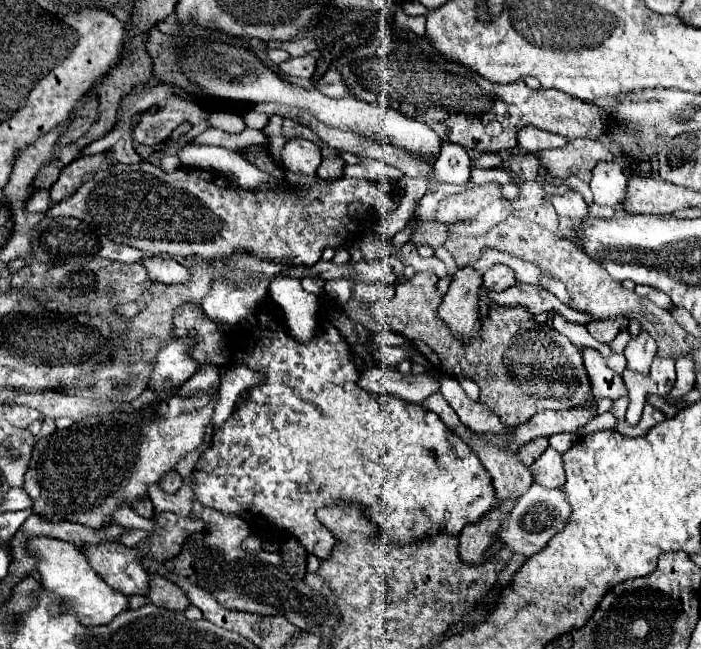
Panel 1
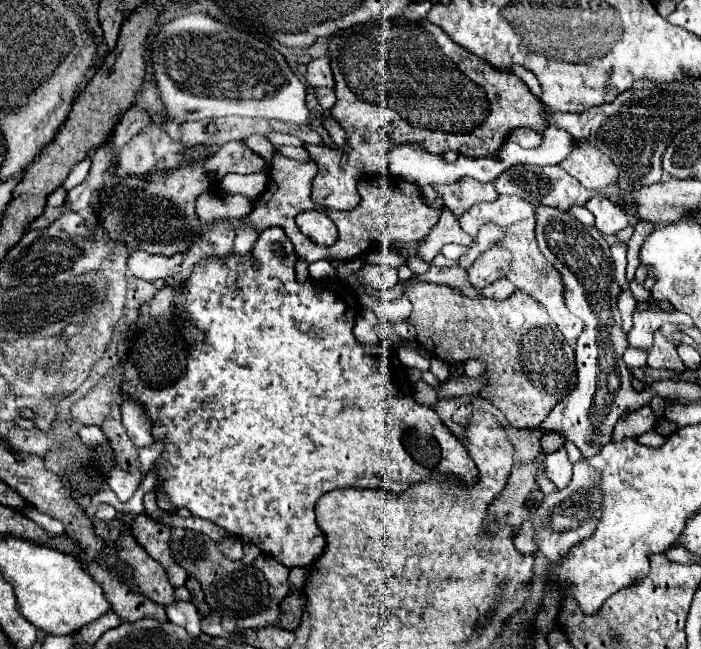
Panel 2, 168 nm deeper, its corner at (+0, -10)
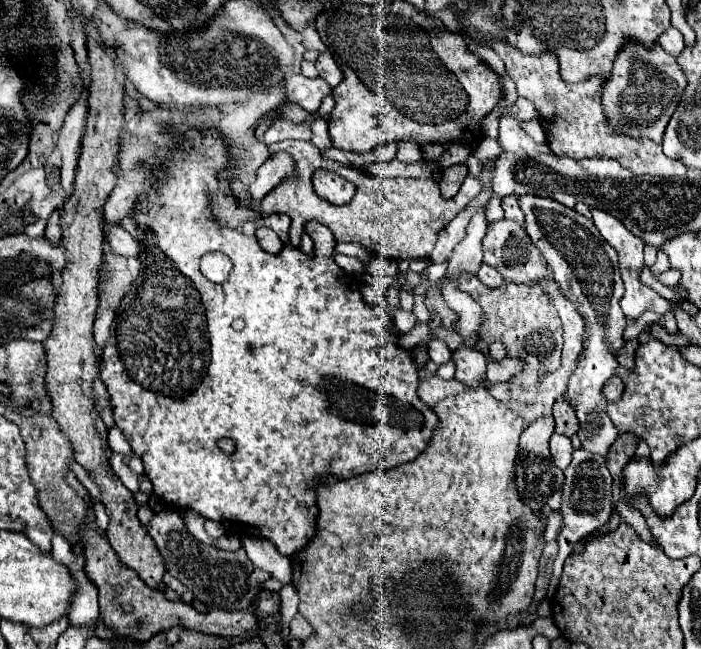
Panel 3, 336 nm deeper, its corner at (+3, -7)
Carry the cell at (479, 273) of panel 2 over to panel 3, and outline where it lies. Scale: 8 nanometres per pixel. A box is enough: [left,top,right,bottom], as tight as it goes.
[483,219,551,283]

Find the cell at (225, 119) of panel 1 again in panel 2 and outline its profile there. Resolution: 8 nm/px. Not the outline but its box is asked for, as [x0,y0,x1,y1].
[242,134,274,166]

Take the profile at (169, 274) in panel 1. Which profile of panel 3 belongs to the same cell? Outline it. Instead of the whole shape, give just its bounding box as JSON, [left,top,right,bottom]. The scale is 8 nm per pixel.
[103,223,139,257]

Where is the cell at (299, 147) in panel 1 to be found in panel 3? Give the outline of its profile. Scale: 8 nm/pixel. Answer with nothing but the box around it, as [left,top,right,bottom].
[261,141,483,261]

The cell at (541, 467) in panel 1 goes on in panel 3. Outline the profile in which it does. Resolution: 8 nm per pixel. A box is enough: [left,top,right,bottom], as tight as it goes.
[551,433,573,469]

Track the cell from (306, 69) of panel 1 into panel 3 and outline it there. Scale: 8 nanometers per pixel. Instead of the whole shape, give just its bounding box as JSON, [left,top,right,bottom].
[315,51,343,87]

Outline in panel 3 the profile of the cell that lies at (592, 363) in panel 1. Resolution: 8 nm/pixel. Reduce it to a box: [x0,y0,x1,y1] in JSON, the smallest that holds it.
[519,195,627,457]

